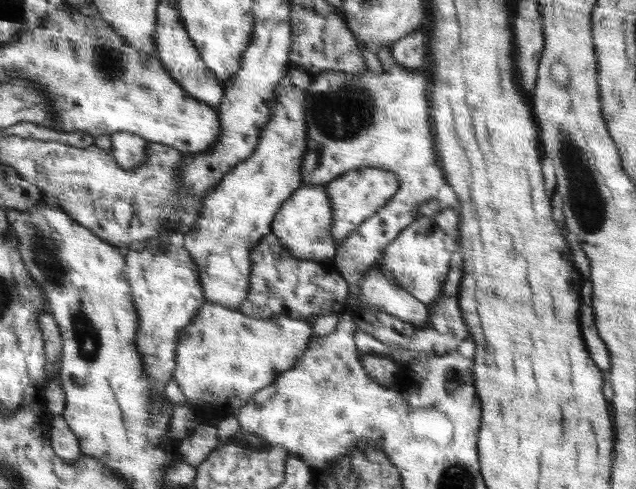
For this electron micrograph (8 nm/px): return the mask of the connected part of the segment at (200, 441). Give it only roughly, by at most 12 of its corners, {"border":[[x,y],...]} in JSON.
{"border":[[202,422],[181,440],[181,460],[196,469],[218,445],[216,426]]}

